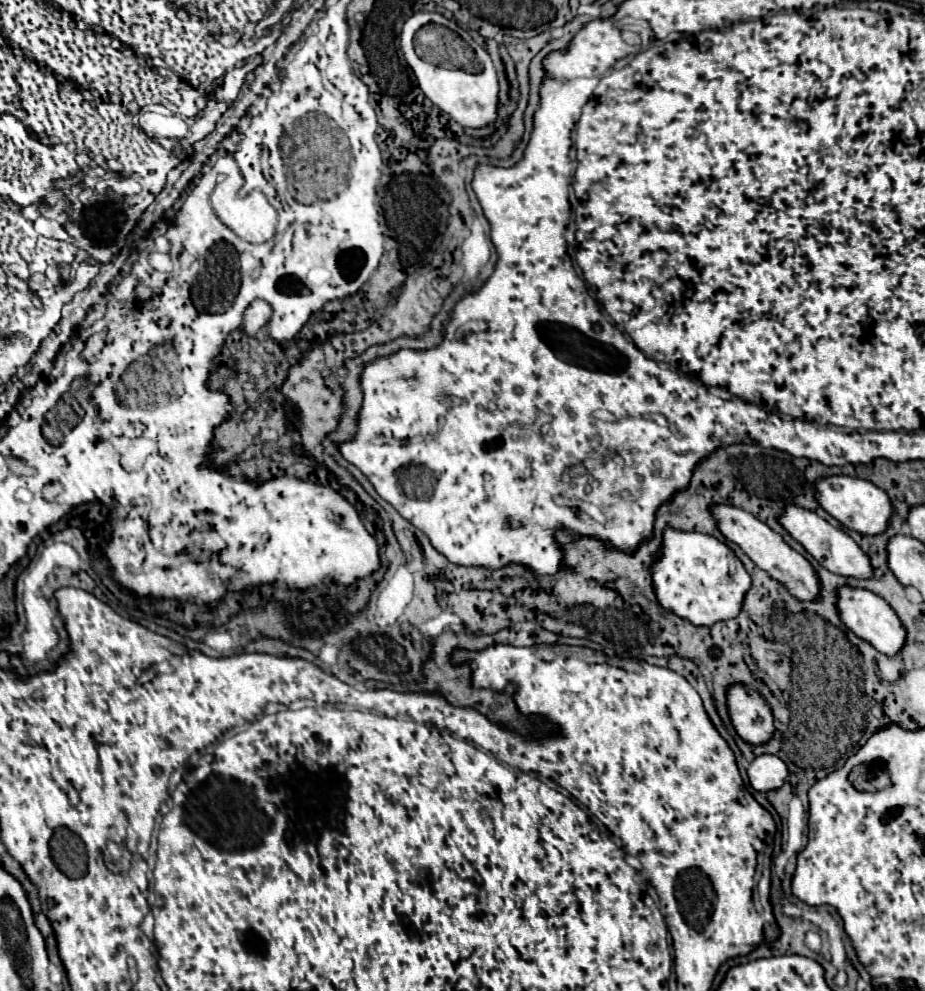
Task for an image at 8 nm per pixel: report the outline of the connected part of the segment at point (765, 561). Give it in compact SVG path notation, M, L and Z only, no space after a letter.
M717 504L711 508L711 512L717 518L717 526L723 532L723 536L735 544L739 544L743 548L743 552L761 568L765 570L773 580L779 580L779 584L783 584L797 600L803 602L815 602L821 596L821 580L819 574L815 572L815 568L811 566L811 562L801 556L799 552L795 552L777 532L773 532L765 522L757 520L753 514L735 508L735 506L727 506L727 504Z

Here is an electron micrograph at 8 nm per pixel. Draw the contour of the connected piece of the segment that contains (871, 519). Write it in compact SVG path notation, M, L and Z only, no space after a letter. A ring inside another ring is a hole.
M831 476L831 478L819 480L815 484L815 490L817 490L821 508L831 510L833 512L831 516L837 518L849 530L855 530L859 534L869 534L869 536L877 536L887 530L889 520L893 516L891 500L889 500L887 492L883 492L875 484L871 484L869 480L851 478L851 476Z

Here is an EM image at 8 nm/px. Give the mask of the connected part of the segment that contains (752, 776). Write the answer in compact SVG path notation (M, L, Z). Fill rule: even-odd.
M763 754L751 762L747 774L749 774L749 782L755 790L769 792L769 790L783 786L783 782L787 780L787 766L781 758Z

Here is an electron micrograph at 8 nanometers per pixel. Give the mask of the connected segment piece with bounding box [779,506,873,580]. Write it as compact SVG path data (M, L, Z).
M787 506L781 520L783 528L797 540L803 544L803 548L821 564L825 566L829 572L839 574L839 576L851 576L851 578L863 578L869 580L873 576L873 566L869 556L857 546L857 542L845 534L843 530L831 526L827 520L819 518L815 512L809 512L805 508L799 506Z

